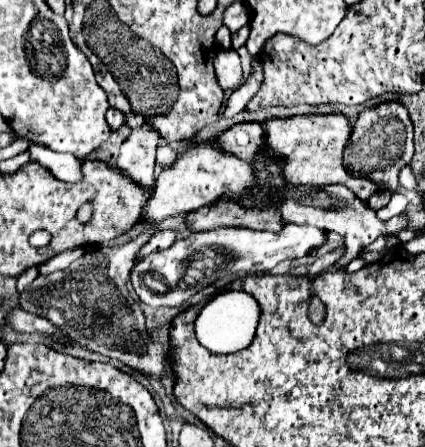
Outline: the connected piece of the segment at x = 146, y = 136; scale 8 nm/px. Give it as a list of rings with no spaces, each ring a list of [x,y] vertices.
[[[149,126],[133,130],[121,146],[115,168],[127,178],[131,178],[135,184],[143,186],[145,190],[151,190],[155,184],[153,168],[157,144],[159,136],[155,136],[155,132]]]

